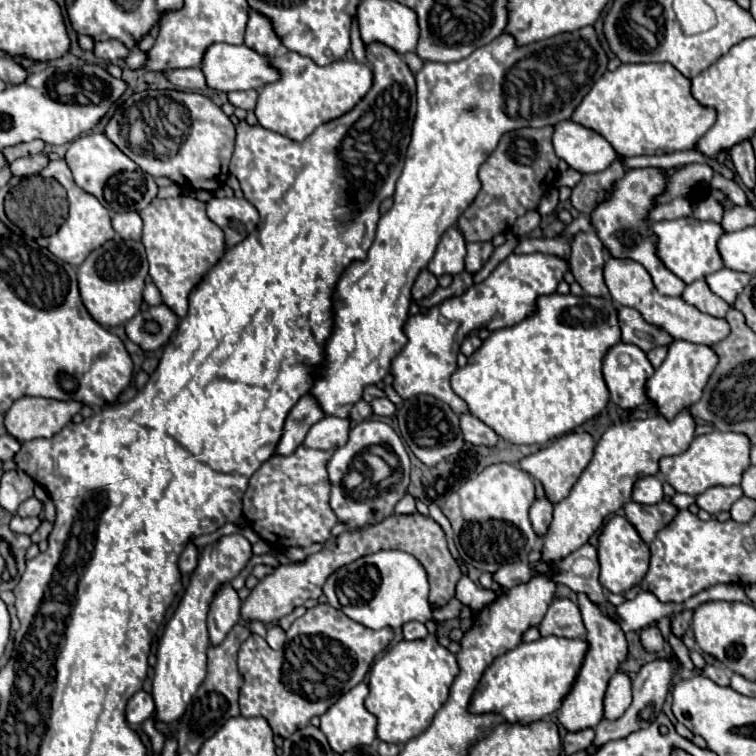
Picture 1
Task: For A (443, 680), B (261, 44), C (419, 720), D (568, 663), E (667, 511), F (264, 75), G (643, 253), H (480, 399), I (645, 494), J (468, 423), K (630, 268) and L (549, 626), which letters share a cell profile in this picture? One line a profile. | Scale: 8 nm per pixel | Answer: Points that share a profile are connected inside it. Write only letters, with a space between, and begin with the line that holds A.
A C
B
D
E
F
G
H
I
J
K
L

